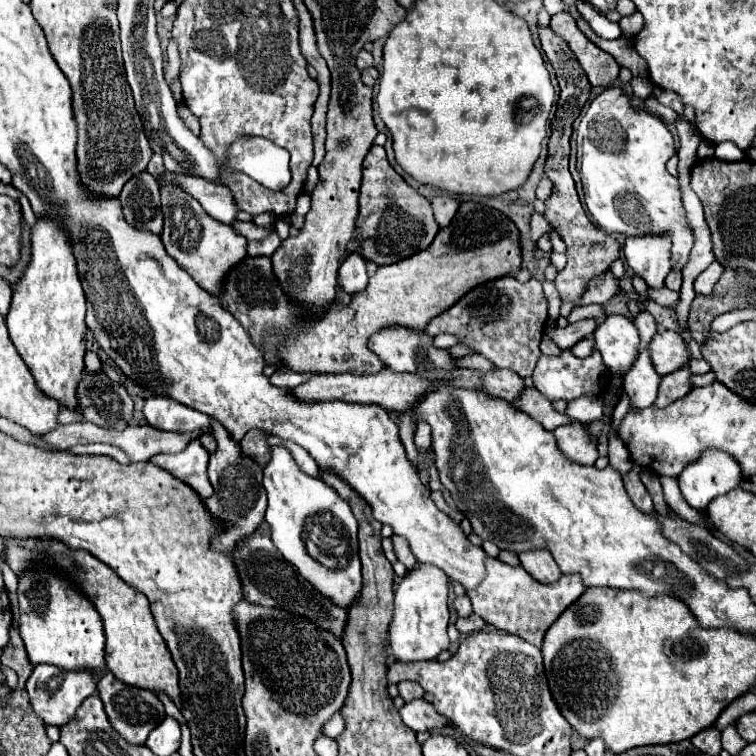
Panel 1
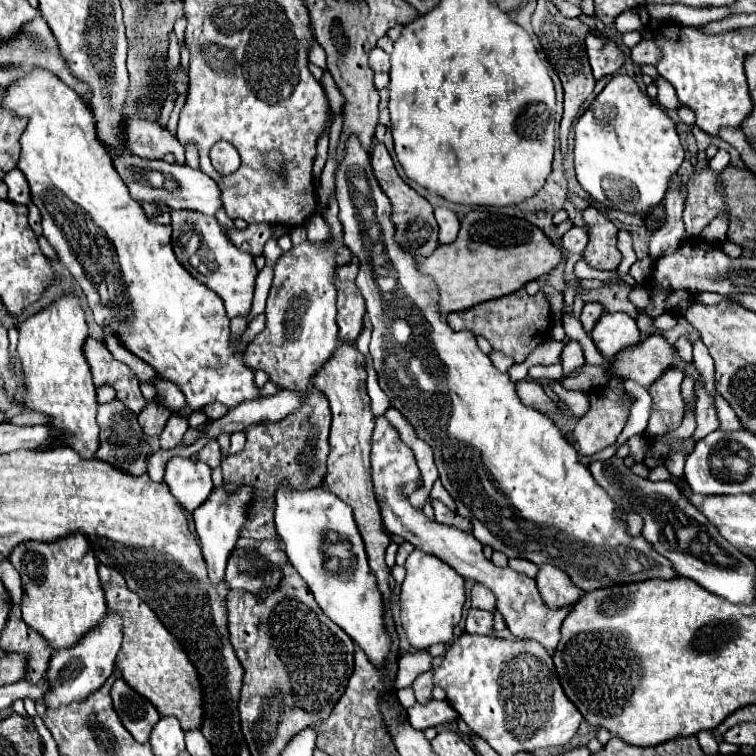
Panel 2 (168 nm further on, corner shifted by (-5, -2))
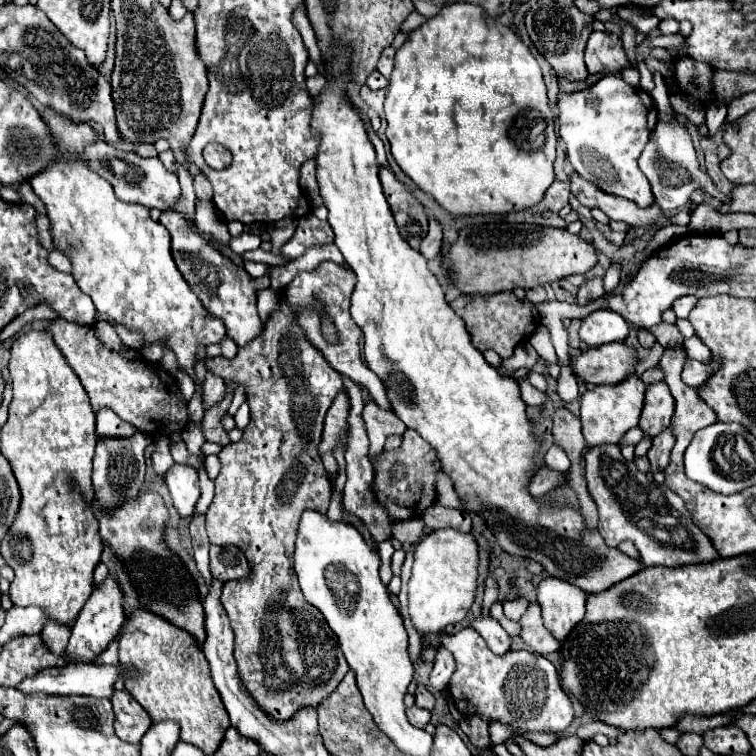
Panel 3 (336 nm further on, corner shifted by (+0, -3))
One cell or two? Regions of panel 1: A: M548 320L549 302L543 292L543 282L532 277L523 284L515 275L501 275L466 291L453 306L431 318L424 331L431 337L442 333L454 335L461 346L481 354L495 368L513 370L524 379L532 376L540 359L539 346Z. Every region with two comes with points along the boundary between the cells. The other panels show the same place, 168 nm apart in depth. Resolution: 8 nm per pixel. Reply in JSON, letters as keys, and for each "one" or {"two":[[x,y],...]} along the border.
{"A":"one"}

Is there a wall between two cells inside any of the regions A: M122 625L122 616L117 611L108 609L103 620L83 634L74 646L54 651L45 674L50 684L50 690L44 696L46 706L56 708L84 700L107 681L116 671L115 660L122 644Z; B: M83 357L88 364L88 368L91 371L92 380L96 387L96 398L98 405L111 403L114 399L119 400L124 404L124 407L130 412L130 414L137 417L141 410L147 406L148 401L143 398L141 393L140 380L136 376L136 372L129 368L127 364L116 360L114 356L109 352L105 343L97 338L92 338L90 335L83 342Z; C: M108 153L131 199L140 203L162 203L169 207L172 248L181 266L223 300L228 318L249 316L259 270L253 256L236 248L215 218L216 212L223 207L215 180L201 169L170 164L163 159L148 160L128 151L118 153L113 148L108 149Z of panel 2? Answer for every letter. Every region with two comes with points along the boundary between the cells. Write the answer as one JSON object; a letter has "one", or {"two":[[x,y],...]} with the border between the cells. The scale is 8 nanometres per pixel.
{"A":"one","B":{"two":[[96,387],[107,384],[114,390],[116,398]]},"C":{"two":[[170,211],[193,210],[214,217]]}}

